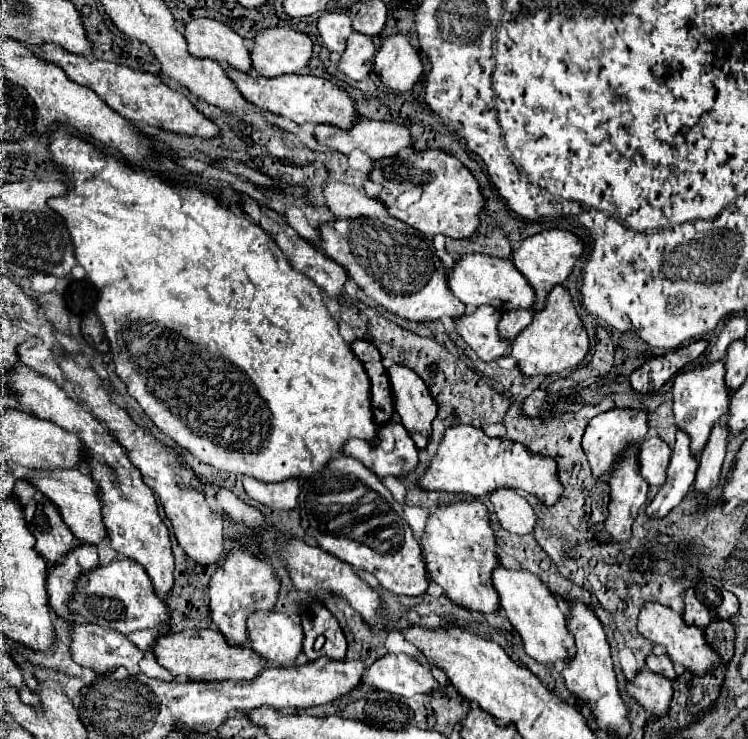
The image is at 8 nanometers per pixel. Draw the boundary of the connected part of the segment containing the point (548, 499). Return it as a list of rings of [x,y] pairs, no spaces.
[[[455,425],[445,431],[439,453],[431,461],[419,485],[427,491],[465,493],[473,497],[493,493],[501,487],[521,489],[539,497],[545,505],[553,505],[553,501],[561,497],[561,481],[557,477],[557,463],[553,457],[537,457],[537,453],[529,453],[525,445],[509,439],[487,437],[483,429],[473,425]]]

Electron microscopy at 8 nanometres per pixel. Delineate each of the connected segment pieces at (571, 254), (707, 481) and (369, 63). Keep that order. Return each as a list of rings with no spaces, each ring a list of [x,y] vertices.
[[[567,229],[541,231],[541,233],[533,235],[533,237],[527,237],[521,243],[521,247],[513,251],[515,267],[525,275],[529,285],[533,285],[533,289],[535,289],[535,295],[537,295],[535,305],[533,305],[535,311],[539,311],[545,305],[545,297],[549,295],[549,289],[563,283],[571,275],[573,265],[581,257],[581,253],[583,253],[583,243]]]
[[[725,415],[715,423],[713,433],[709,437],[709,443],[703,449],[701,457],[699,457],[697,479],[695,479],[695,485],[693,485],[697,493],[705,495],[705,493],[709,493],[711,489],[715,489],[719,485],[727,439],[729,439],[729,433],[727,433],[727,415]]]
[[[353,31],[351,37],[347,39],[347,49],[339,61],[339,71],[355,81],[361,81],[373,69],[373,55],[375,55],[373,41],[367,35]]]

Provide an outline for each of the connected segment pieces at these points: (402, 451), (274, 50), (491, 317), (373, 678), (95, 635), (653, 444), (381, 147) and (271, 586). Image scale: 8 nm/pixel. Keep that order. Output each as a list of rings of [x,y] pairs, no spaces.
[[[389,421],[379,431],[381,445],[371,447],[367,441],[351,439],[345,443],[343,453],[359,459],[367,469],[371,469],[377,477],[405,477],[415,471],[419,465],[419,451],[409,437],[407,429],[397,421]]]
[[[289,27],[261,29],[251,49],[253,69],[263,77],[307,73],[313,55],[309,35]]]
[[[491,305],[479,307],[475,313],[455,319],[457,333],[465,339],[465,343],[477,353],[483,361],[495,361],[509,349],[509,339],[499,333],[501,311]]]
[[[387,653],[363,673],[363,685],[375,691],[389,691],[403,697],[429,693],[439,687],[431,669],[407,655]]]
[[[79,623],[71,625],[71,633],[71,653],[81,667],[89,667],[97,673],[109,673],[123,665],[131,675],[141,673],[139,661],[143,659],[143,653],[123,633]]]
[[[647,437],[639,445],[641,475],[649,485],[661,487],[665,483],[665,469],[669,465],[671,447],[661,437]]]
[[[361,117],[351,129],[339,129],[333,125],[317,125],[315,137],[319,143],[329,145],[331,149],[339,153],[351,153],[353,149],[361,149],[373,159],[385,159],[385,157],[397,157],[401,151],[415,151],[413,149],[413,137],[411,131],[399,123],[385,123],[385,121],[371,121]]]
[[[233,549],[231,553],[227,553],[225,561],[213,573],[207,593],[209,593],[211,619],[229,645],[245,647],[249,643],[249,631],[247,631],[249,615],[257,611],[271,611],[277,601],[277,591],[279,581],[275,579],[273,567],[267,561],[261,561],[241,549]]]

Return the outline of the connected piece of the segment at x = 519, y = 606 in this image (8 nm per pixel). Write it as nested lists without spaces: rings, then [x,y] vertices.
[[[499,567],[493,573],[493,587],[501,597],[501,607],[507,619],[519,631],[523,639],[523,647],[529,657],[533,657],[537,663],[543,663],[543,665],[565,663],[569,661],[569,657],[573,657],[575,653],[573,635],[569,635],[567,619],[561,613],[557,599],[549,593],[549,589],[541,583],[539,577],[535,577],[527,569],[511,571],[511,569]]]

